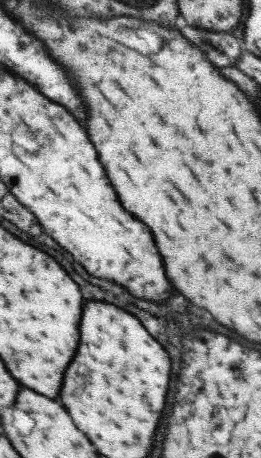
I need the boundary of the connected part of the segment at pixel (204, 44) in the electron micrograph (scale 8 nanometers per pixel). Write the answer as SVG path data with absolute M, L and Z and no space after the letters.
M182 25L180 33L188 41L196 43L196 47L200 47L204 55L210 57L210 61L216 67L234 67L234 63L240 59L243 43L229 32L198 31L198 29Z

